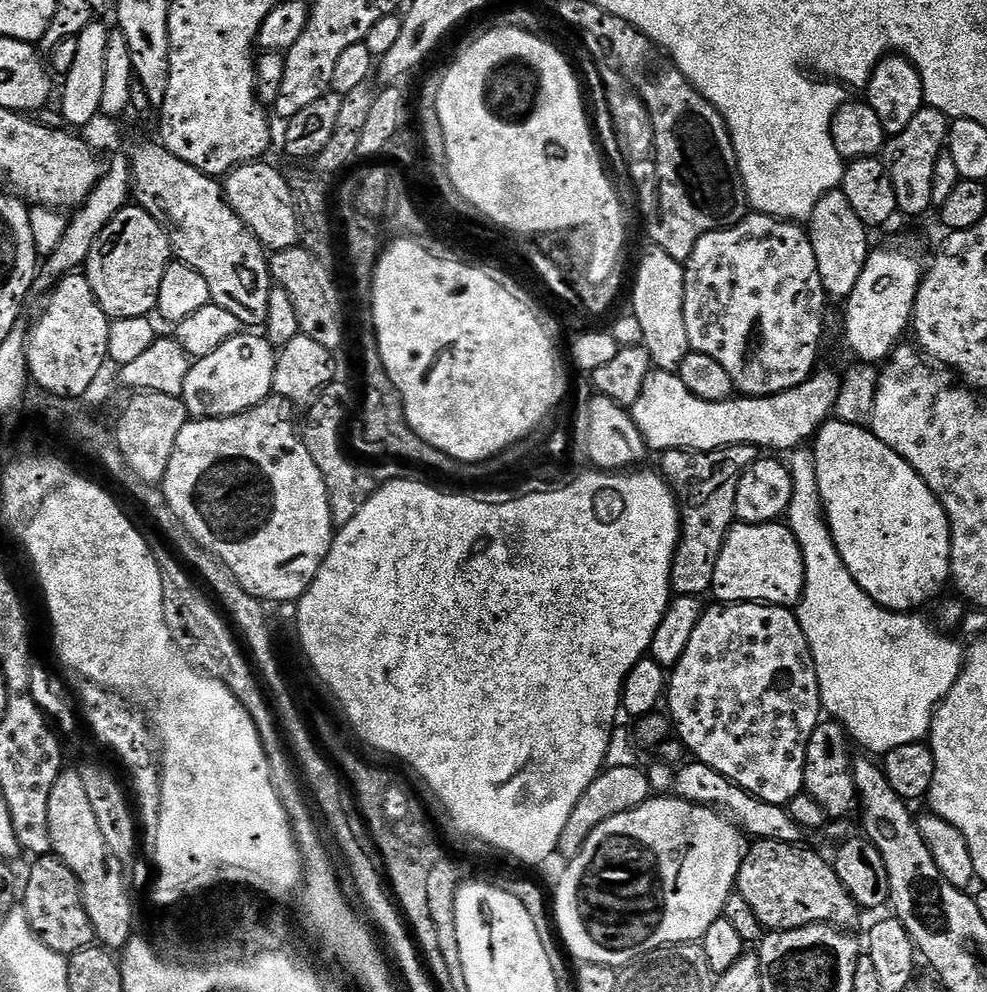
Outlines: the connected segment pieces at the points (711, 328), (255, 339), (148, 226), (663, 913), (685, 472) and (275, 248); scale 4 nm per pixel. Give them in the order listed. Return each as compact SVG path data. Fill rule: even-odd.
M749 214L733 228L698 238L694 254L683 266L686 338L690 338L691 351L714 358L731 378L733 389L745 397L773 396L808 381L817 367L816 355L824 336L826 293L807 227L774 216Z
M241 334L222 342L214 354L199 357L189 367L186 374L186 386L180 399L189 417L193 420L206 418L226 418L242 414L254 406L264 403L273 395L274 366L277 349L260 334Z
M129 206L123 208L118 214L114 214L114 218L106 226L106 230L102 230L102 234L98 234L98 238L94 242L94 246L90 246L90 254L88 261L83 266L83 275L88 277L90 282L90 290L94 290L94 298L102 306L102 310L109 318L109 321L118 318L138 318L139 316L151 317L156 312L156 303L158 302L158 286L162 286L162 274L166 274L168 265L173 263L172 242L168 238L167 228L163 228L159 222L147 212L145 208L139 206Z
M656 794L645 804L626 814L614 814L614 818L602 822L602 826L598 826L598 830L594 830L594 834L586 838L586 842L580 848L580 853L573 860L567 861L568 869L565 870L564 877L561 878L560 885L556 888L554 927L567 955L573 961L576 959L576 962L580 964L601 964L607 968L619 970L624 965L631 964L638 957L645 956L648 952L659 948L667 948L670 944L690 944L703 941L706 930L710 930L715 920L723 917L726 902L734 895L736 879L740 873L740 863L744 860L745 851L745 837L736 825L721 816L715 808L707 808L705 804L691 804L688 800L681 800L675 794Z
M732 444L713 452L672 448L659 459L659 471L675 492L680 506L680 541L672 559L672 590L676 596L703 597L712 591L718 554L722 554L724 539L736 520L734 494L740 475L758 459L758 450L752 444Z
M253 162L233 168L227 176L223 177L222 187L224 197L228 200L228 205L238 214L238 218L242 218L244 225L255 234L260 245L269 253L281 252L287 248L295 248L301 243L300 217L296 214L296 202L288 185L288 176L264 163Z

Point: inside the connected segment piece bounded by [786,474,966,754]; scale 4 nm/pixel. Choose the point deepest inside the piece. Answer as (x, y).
(882, 675)

